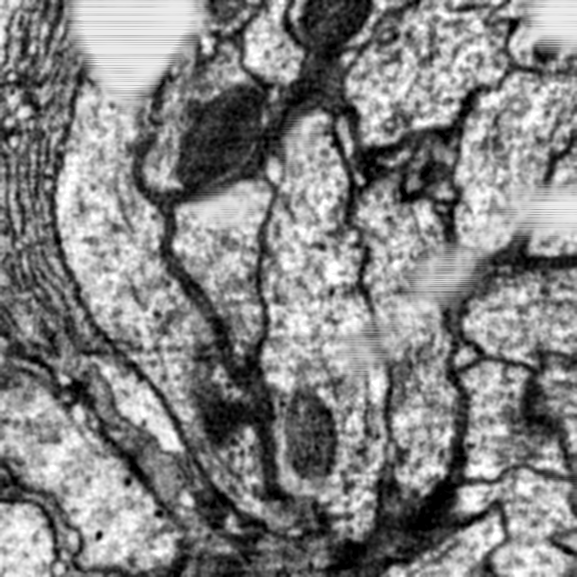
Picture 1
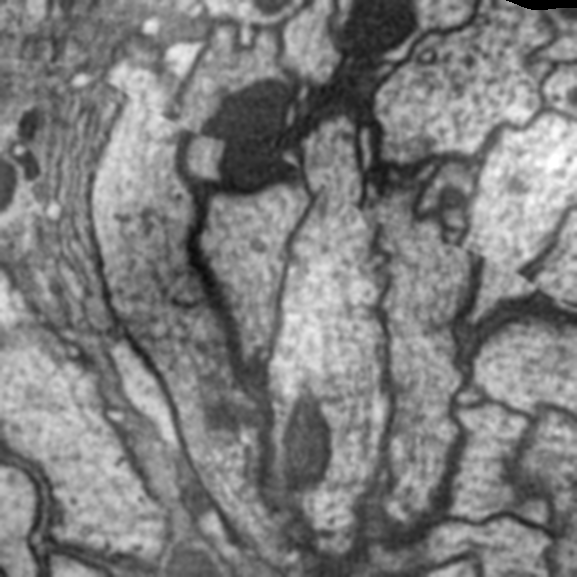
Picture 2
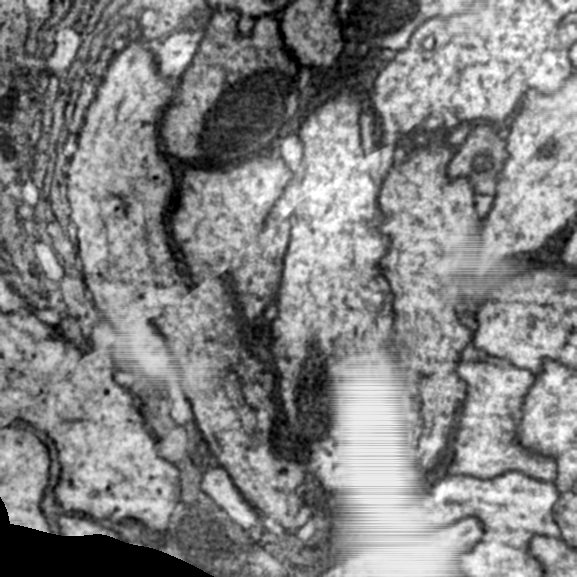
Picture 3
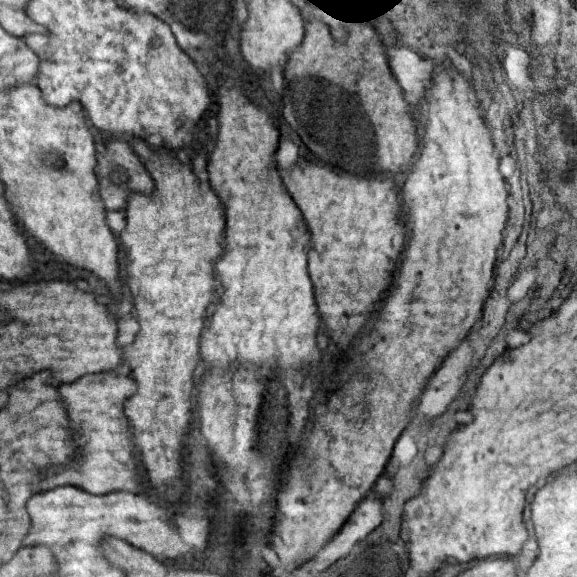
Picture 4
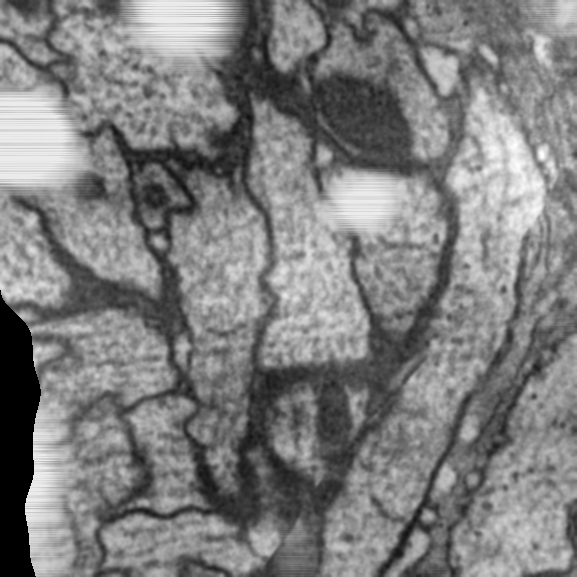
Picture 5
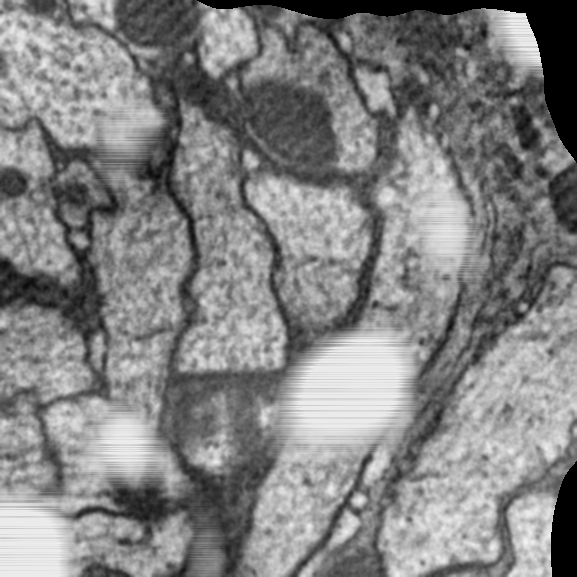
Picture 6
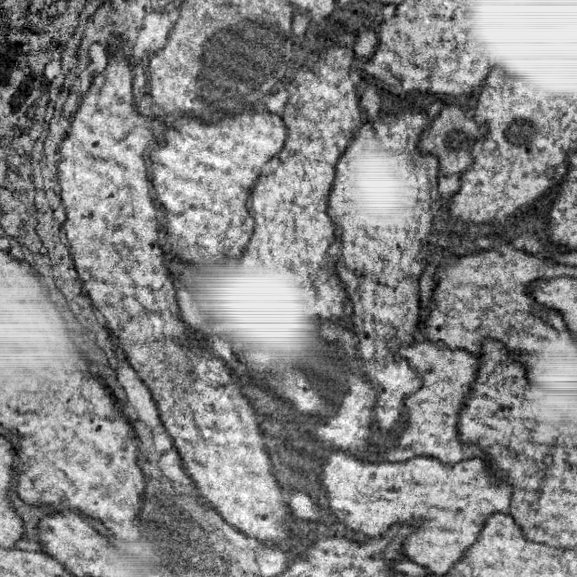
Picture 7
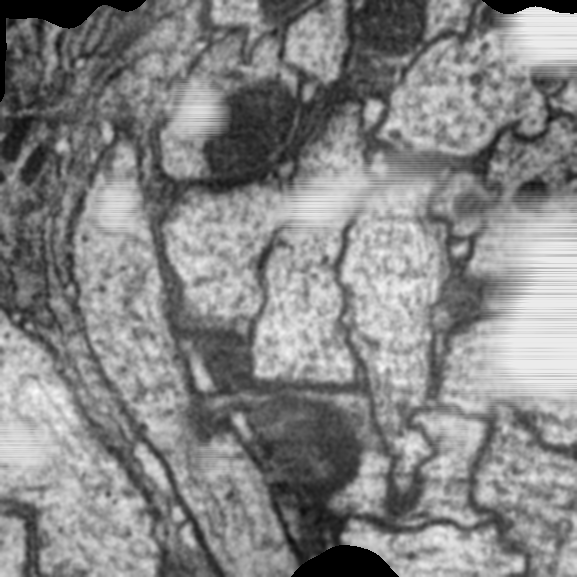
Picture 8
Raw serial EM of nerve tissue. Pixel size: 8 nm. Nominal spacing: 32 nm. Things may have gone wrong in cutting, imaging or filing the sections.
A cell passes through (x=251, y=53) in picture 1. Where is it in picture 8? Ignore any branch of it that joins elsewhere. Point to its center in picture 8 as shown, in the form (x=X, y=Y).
(x=319, y=42)

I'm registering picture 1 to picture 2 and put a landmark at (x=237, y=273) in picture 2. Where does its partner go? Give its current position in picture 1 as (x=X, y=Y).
(x=213, y=275)

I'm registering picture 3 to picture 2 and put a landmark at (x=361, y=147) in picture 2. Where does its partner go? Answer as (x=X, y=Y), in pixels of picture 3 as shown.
(x=362, y=135)

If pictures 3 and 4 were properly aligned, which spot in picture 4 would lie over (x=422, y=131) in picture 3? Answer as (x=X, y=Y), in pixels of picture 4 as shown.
(x=182, y=151)

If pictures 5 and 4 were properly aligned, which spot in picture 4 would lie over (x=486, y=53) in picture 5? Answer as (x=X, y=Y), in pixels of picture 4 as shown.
(x=459, y=63)

